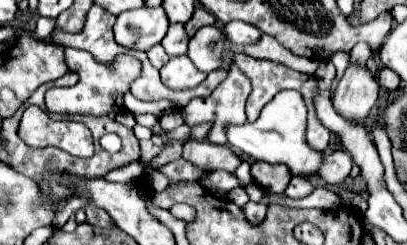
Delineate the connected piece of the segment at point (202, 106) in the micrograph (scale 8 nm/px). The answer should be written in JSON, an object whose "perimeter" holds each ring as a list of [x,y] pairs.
{"perimeter":[[[233,64],[229,68],[227,78],[207,98],[191,100],[187,104],[187,108],[181,110],[181,114],[183,114],[183,118],[185,118],[185,122],[189,126],[195,126],[195,124],[201,124],[201,122],[213,122],[215,126],[209,132],[207,140],[213,142],[213,144],[227,144],[227,136],[223,136],[223,124],[243,124],[243,122],[247,122],[247,118],[245,118],[245,102],[247,102],[249,94],[251,94],[249,78]]]}

